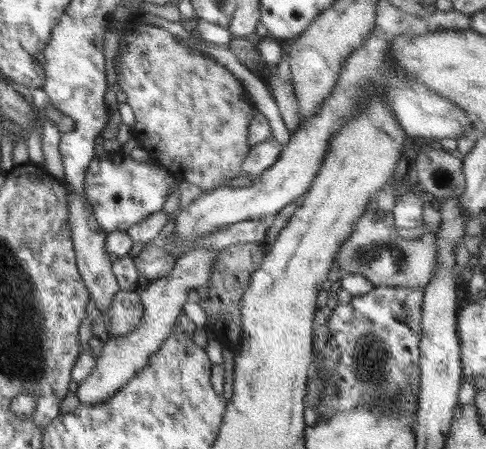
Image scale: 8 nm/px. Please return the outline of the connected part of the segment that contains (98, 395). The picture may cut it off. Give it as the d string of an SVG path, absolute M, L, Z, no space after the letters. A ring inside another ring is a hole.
M198 249L186 253L176 259L176 264L171 273L166 276L142 284L138 291L142 301L142 322L140 326L123 336L117 336L106 340L100 356L97 357L96 367L87 378L78 384L76 396L80 405L96 405L115 395L136 372L140 371L146 364L150 363L150 356L158 351L168 334L172 332L178 316L183 311L188 291L202 287L208 283L212 275L212 267L217 261L218 251L214 249Z

